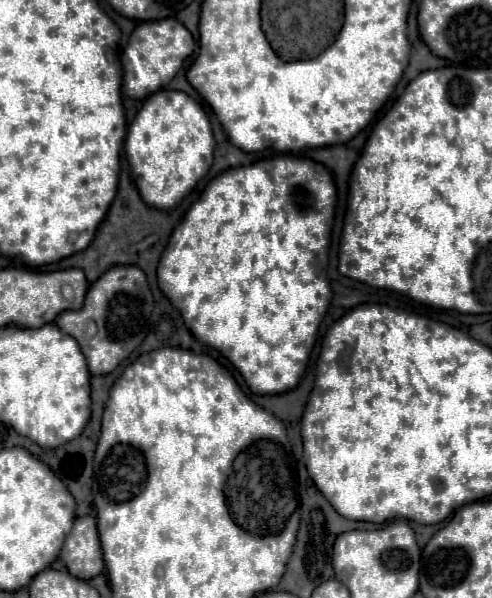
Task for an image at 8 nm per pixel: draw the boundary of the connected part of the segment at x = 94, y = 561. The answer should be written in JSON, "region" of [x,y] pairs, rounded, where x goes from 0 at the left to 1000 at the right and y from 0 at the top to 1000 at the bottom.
{"region":[[[191,863],[150,870],[150,883],[130,906],[122,933],[130,936],[138,957],[154,967],[183,970],[207,957],[211,936]]]}

